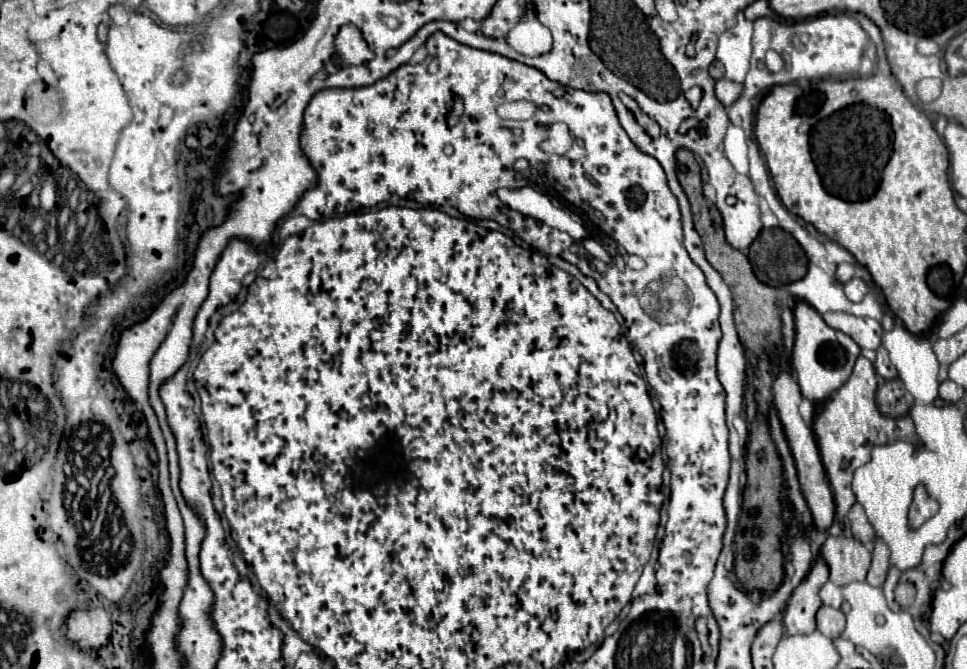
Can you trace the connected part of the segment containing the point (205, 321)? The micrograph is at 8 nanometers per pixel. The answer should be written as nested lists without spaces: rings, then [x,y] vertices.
[[[233,238],[221,255],[221,265],[217,263],[213,275],[211,275],[211,285],[209,285],[209,297],[201,305],[193,333],[203,333],[205,341],[205,331],[209,325],[209,317],[227,303],[233,303],[243,287],[243,277],[247,273],[253,273],[253,269],[259,267],[261,255],[255,251],[250,243]]]

